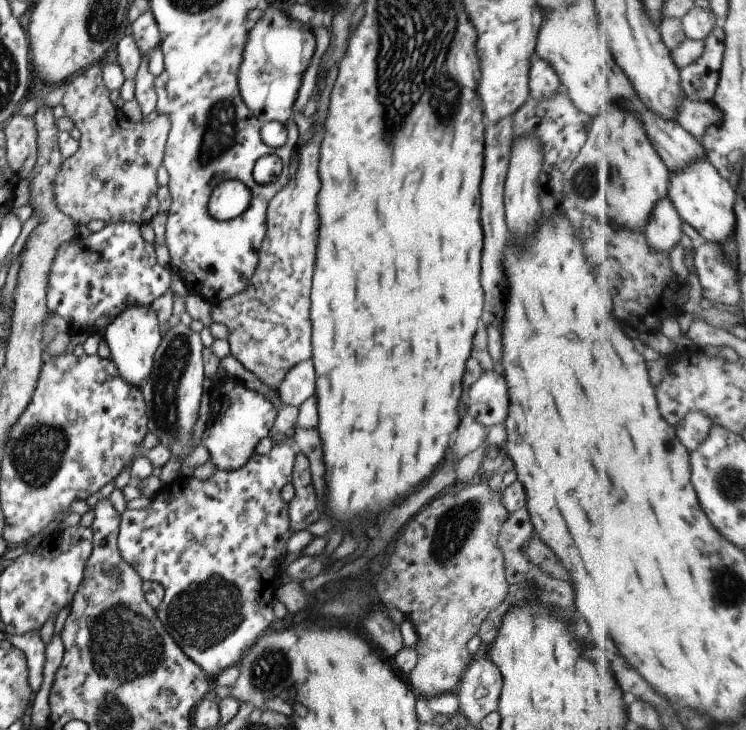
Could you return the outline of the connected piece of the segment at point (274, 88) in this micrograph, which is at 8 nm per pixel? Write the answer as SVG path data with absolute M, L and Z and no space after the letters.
M274 6L264 8L256 26L248 32L242 63L238 72L240 97L246 107L264 125L268 122L287 124L292 120L302 77L316 52L315 34L285 11Z

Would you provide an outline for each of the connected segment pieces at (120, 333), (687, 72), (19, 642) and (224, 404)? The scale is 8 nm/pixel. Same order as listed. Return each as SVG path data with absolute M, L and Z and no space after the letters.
M128 306L108 324L103 334L104 342L108 344L110 358L116 364L120 378L126 380L130 386L140 389L150 378L155 352L161 344L161 336L156 312L146 306Z
M722 24L716 26L710 37L705 41L707 43L706 52L700 60L690 64L690 66L681 68L682 86L687 93L687 97L692 100L702 100L713 102L716 98L720 86L720 74L722 74L722 66L724 66L724 54L726 54L726 32L724 28L720 28Z
M32 630L26 635L12 635L7 637L13 647L24 652L29 667L29 684L34 695L42 686L43 671L46 663L45 644L38 630Z
M230 377L216 381L211 394L211 411L218 418L204 432L201 444L208 450L216 469L238 470L254 456L258 442L268 437L276 420L277 408L262 393L249 390L243 383Z

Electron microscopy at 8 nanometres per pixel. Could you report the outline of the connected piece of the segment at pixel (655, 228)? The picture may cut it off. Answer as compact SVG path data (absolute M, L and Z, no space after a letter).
M666 196L660 200L650 224L646 228L648 244L656 252L670 252L680 244L684 236L684 218L672 204L672 198Z

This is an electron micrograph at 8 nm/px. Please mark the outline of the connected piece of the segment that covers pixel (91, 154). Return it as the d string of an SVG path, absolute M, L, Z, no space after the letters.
M95 63L68 82L61 105L80 131L78 151L63 160L60 172L54 178L55 200L62 214L84 225L92 220L134 222L139 226L151 222L159 214L157 171L163 165L171 128L168 114L124 129L116 121L115 106L104 86L101 63Z

